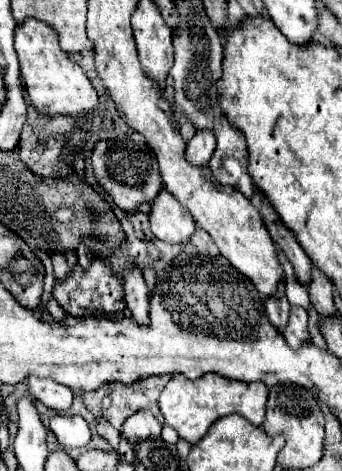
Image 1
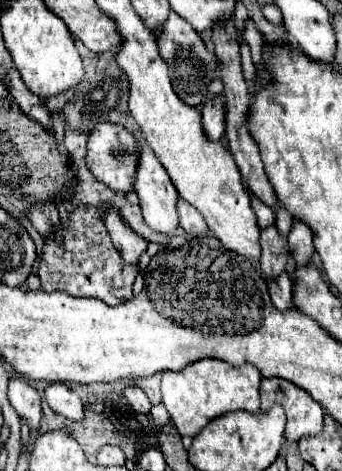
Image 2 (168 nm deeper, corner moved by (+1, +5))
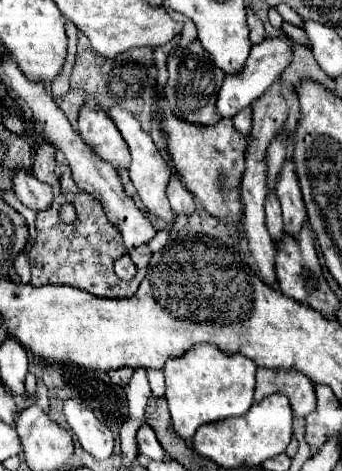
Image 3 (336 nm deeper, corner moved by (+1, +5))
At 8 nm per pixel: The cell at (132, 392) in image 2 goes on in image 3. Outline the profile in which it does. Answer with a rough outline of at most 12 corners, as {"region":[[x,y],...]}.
{"region":[[131,367],[109,371],[113,383],[125,387]]}

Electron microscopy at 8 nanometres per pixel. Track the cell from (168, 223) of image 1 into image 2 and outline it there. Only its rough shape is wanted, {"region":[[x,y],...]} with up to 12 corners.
{"region":[[143,137],[135,191],[145,223],[179,227],[179,193]]}

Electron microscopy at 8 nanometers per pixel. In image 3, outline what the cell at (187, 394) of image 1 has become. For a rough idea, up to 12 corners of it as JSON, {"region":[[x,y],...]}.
{"region":[[213,343],[163,371],[183,439],[253,405],[257,365]]}

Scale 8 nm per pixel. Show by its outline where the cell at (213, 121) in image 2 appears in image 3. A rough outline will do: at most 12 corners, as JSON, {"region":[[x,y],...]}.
{"region":[[287,35],[253,45],[243,71],[225,77],[219,115],[259,99],[293,57]]}

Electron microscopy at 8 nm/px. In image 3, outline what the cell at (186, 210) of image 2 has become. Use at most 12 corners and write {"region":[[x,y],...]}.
{"region":[[177,177],[169,179],[167,197],[175,215],[195,211],[193,195]]}

